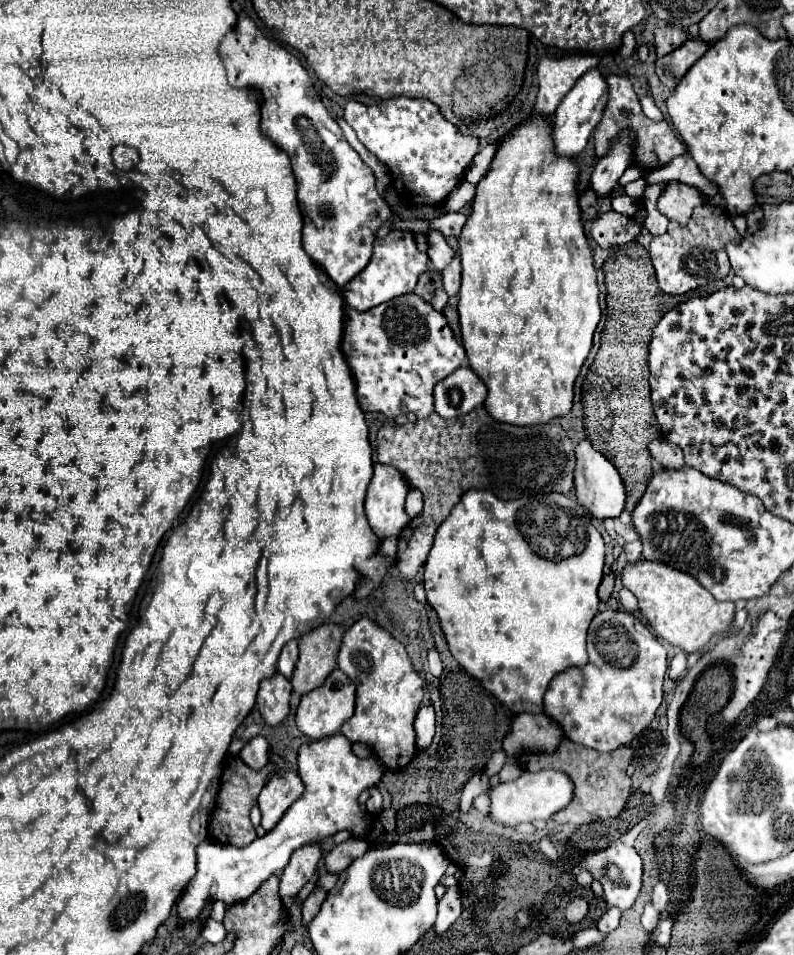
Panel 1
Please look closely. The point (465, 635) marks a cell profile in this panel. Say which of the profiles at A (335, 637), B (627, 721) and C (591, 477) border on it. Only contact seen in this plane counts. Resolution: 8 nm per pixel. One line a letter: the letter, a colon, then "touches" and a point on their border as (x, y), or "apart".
A: apart
B: touches (573, 665)
C: touches (581, 505)

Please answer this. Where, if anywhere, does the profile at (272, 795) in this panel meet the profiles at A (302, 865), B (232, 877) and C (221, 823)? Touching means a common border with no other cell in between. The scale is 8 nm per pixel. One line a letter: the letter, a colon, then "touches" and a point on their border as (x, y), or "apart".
A: apart
B: touches (292, 802)
C: touches (263, 785)

